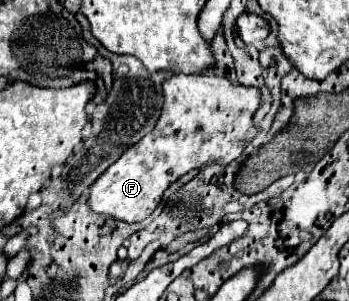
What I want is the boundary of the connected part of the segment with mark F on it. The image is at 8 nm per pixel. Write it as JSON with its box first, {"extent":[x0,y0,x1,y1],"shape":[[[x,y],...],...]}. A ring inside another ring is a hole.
{"extent":[91,74,261,224],"shape":[[[173,74],[163,82],[163,108],[161,116],[155,124],[155,128],[145,134],[137,144],[127,148],[123,156],[107,168],[105,174],[97,178],[97,182],[91,188],[91,208],[99,214],[107,214],[115,220],[135,224],[143,222],[161,202],[163,192],[177,182],[181,176],[195,168],[203,168],[207,164],[221,164],[227,166],[233,160],[237,160],[247,144],[259,134],[255,126],[255,114],[261,108],[261,92],[255,86],[241,86],[237,82],[231,82],[229,78],[221,76],[209,76],[209,74]]]}

